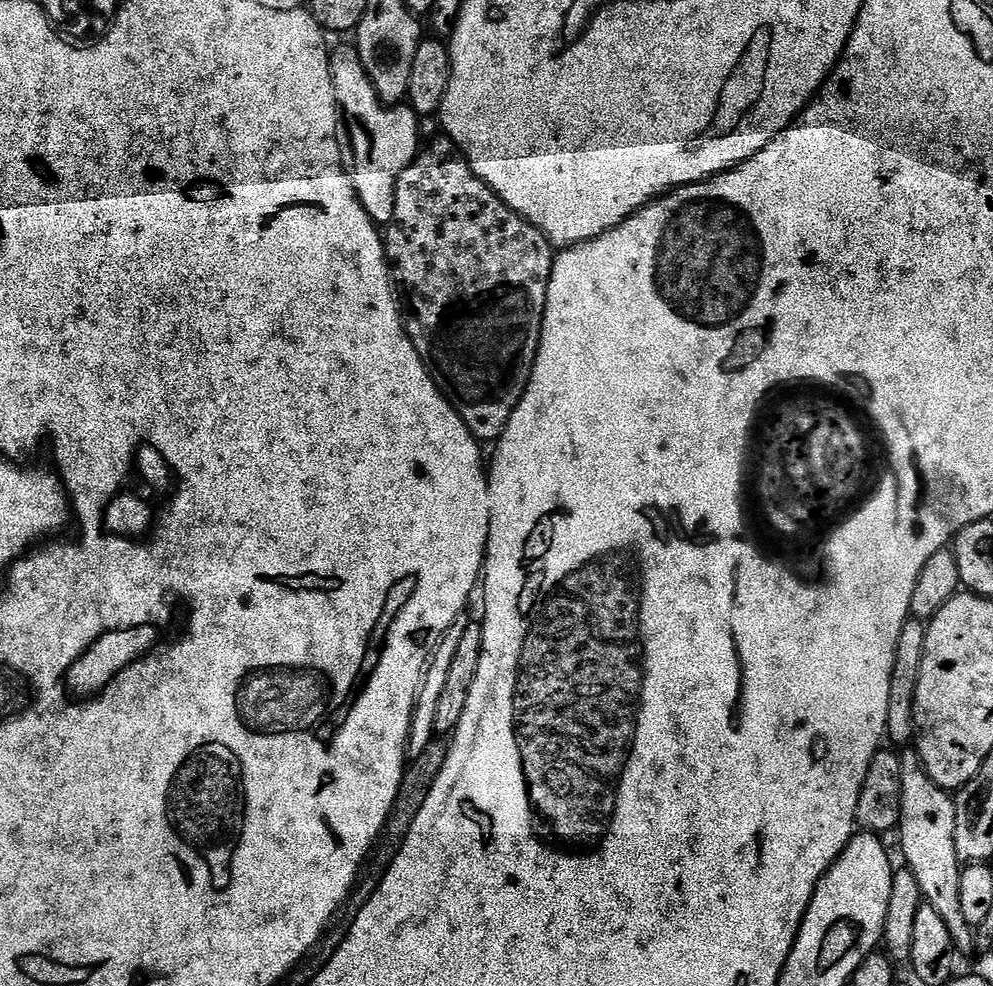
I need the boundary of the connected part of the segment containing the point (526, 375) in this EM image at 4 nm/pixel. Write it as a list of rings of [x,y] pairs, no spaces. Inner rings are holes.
[[[439,138],[428,149],[426,147],[416,159],[404,169],[397,180],[396,197],[390,202],[392,221],[388,224],[388,233],[384,236],[383,255],[390,261],[390,271],[398,303],[402,309],[404,329],[408,331],[414,350],[422,358],[426,370],[440,387],[440,392],[454,406],[454,410],[466,422],[473,436],[481,442],[495,442],[500,439],[502,430],[506,430],[506,422],[510,422],[510,414],[522,402],[522,394],[526,394],[526,386],[532,380],[532,371],[536,365],[536,355],[540,349],[540,331],[544,325],[544,311],[548,297],[548,280],[552,277],[554,245],[545,238],[526,218],[519,216],[478,174],[474,174],[472,165],[465,160],[453,140]]]

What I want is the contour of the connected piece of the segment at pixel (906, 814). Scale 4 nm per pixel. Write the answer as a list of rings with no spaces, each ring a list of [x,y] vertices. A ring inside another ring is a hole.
[[[903,753],[902,810],[900,811],[900,848],[905,864],[919,884],[921,897],[927,907],[942,917],[950,932],[953,947],[960,953],[975,951],[973,927],[963,917],[961,902],[962,861],[957,857],[954,846],[956,829],[956,801],[945,789],[939,788],[924,771],[917,753]]]

